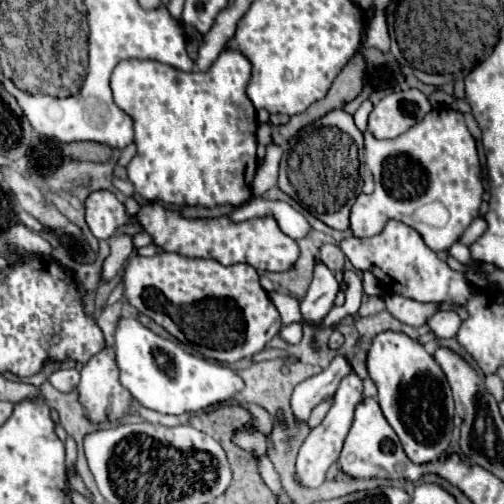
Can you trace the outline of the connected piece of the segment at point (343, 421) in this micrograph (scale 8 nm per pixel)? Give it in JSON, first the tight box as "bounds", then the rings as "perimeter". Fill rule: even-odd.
{"bounds":[297,372,363,488],"perimeter":[[[353,372],[353,376],[345,376],[345,380],[341,380],[337,392],[335,392],[335,402],[331,406],[331,410],[327,412],[327,416],[321,420],[319,426],[315,426],[311,430],[311,434],[307,436],[307,440],[303,442],[299,456],[297,456],[297,478],[301,484],[309,486],[309,488],[317,488],[323,484],[325,480],[325,472],[327,468],[337,462],[339,452],[343,448],[343,440],[351,428],[353,422],[353,412],[357,408],[357,404],[363,400],[363,382],[361,378]]]}

